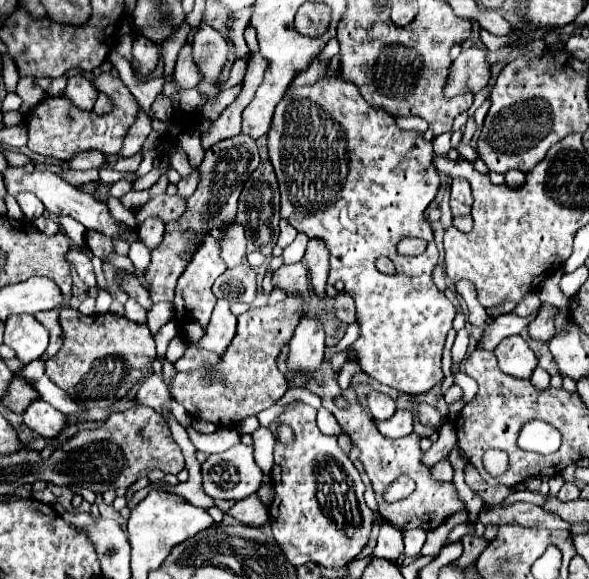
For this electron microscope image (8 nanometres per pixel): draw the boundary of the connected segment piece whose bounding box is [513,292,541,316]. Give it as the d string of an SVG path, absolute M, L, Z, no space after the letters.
M529 292L527 298L521 300L513 312L515 312L515 314L523 314L523 316L525 316L525 314L535 314L539 306L541 306L541 300L539 300L537 292Z

